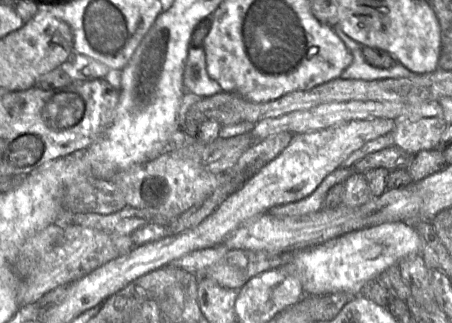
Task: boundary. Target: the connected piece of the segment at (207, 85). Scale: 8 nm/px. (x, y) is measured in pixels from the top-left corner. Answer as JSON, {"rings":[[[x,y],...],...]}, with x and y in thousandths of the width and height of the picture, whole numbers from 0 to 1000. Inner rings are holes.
{"rings":[[[449,146],[418,149],[405,226],[405,266],[409,285],[442,300],[465,300],[491,285],[487,263],[458,226]]]}

